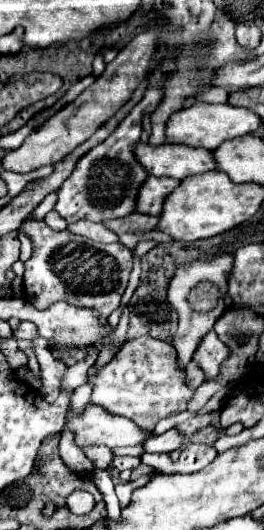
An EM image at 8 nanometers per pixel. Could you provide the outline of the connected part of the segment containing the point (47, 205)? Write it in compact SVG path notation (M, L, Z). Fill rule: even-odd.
M50 193L50 195L46 195L44 197L44 201L34 209L34 213L30 215L30 217L38 217L38 219L44 219L44 215L48 213L48 211L52 211L54 209L54 203L56 203L56 193Z

